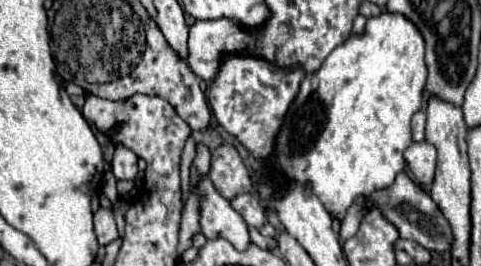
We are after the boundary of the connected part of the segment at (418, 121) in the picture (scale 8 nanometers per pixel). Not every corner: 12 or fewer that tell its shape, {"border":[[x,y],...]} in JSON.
{"border":[[418,111],[412,117],[414,141],[424,139],[426,113]]}

